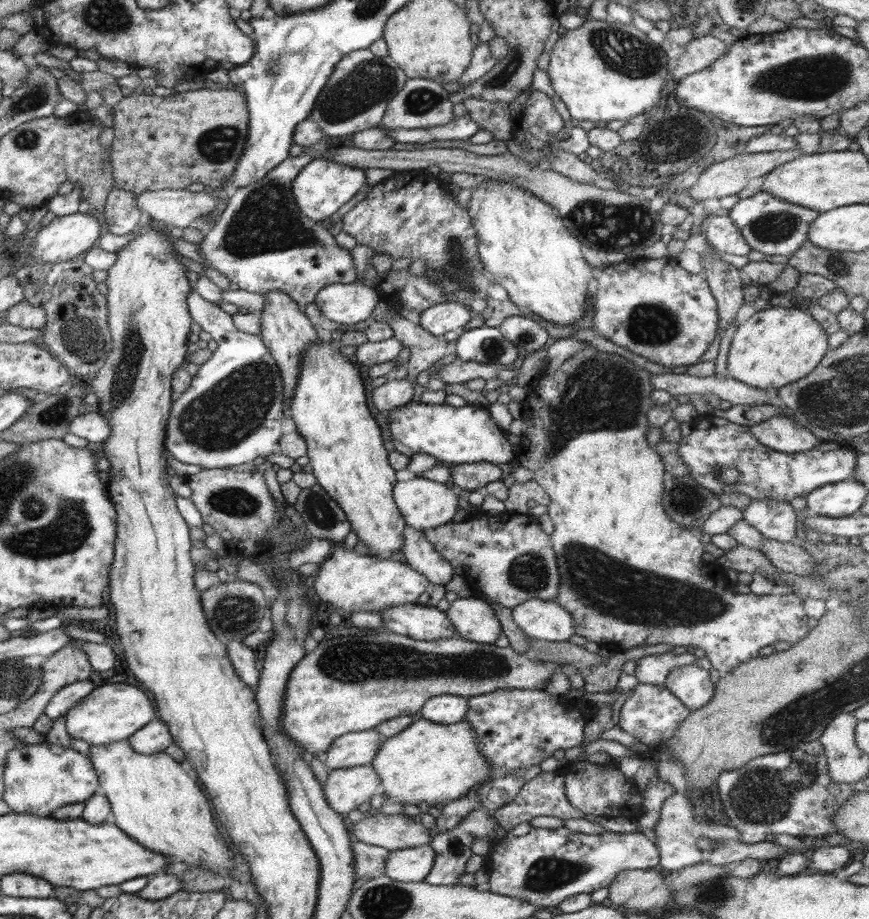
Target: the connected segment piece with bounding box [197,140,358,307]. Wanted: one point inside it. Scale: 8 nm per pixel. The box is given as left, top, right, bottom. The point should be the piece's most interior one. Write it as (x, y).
(261, 242)

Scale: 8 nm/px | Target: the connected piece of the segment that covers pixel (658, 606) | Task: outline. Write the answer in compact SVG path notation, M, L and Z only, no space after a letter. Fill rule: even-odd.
M590 344L589 347L580 349L570 359L564 361L554 373L546 375L545 369L542 370L537 380L529 386L529 395L523 400L521 416L528 428L522 434L521 441L514 449L514 458L518 460L520 466L529 468L533 472L533 479L541 484L549 494L551 502L548 504L546 512L554 526L550 539L556 553L560 575L555 601L572 615L574 625L576 625L574 635L584 637L587 641L598 645L614 644L614 646L618 646L619 651L657 644L701 648L704 651L704 657L712 663L712 667L723 675L730 673L741 663L758 658L760 649L765 646L778 642L798 643L810 633L809 616L805 613L801 598L794 592L785 595L738 593L735 588L736 585L729 581L730 576L722 566L716 563L709 564L702 560L705 548L700 541L701 528L682 527L666 514L663 507L665 466L655 448L651 448L646 441L647 432L650 429L646 413L647 410L650 410L650 407L654 406L651 399L653 390L650 372L622 357L622 355L618 355L618 353L598 351L596 347Z

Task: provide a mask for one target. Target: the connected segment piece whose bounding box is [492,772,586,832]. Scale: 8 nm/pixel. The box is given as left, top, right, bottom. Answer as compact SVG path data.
M540 772L532 780L526 781L512 802L492 810L493 818L504 830L511 831L521 822L530 822L536 816L556 816L556 818L577 819L584 818L586 814L580 812L565 795L565 777L555 772Z

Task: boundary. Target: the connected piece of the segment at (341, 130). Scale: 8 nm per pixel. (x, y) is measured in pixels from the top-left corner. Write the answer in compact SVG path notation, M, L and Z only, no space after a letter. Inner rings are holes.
M360 49L343 56L336 64L327 85L316 99L309 119L328 136L344 136L381 124L387 104L402 90L406 73L390 56L376 56L370 49Z

